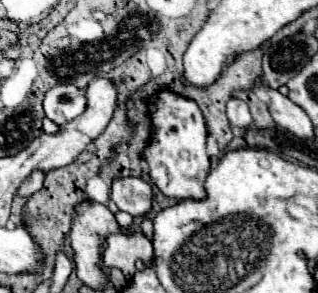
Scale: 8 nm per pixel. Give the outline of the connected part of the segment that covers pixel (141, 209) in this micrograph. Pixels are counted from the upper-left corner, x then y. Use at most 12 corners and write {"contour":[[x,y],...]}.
{"contour":[[116,177],[112,201],[120,211],[144,217],[152,189],[140,177]]}

